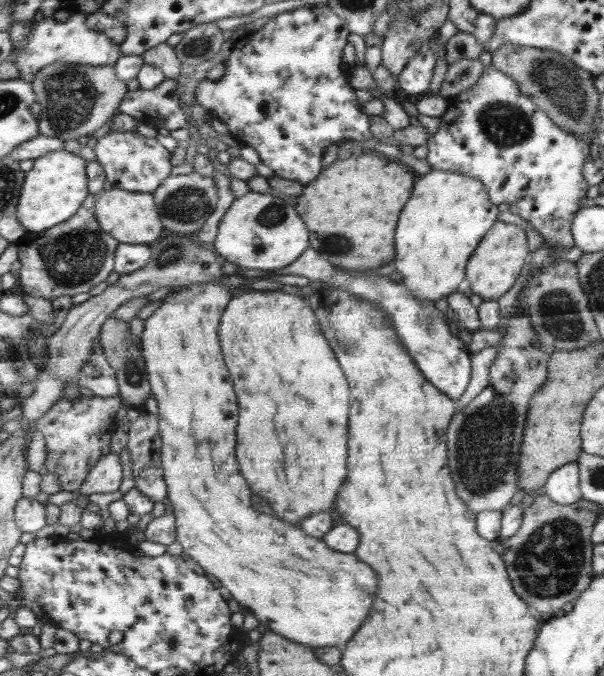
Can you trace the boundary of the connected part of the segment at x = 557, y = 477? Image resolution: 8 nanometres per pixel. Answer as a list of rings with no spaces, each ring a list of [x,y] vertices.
[[[577,461],[558,467],[544,485],[543,493],[558,504],[572,504],[583,498]]]

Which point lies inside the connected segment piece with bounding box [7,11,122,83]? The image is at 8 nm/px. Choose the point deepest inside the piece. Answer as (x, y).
(72, 41)

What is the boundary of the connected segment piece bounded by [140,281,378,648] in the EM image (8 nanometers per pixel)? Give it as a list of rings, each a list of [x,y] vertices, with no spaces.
[[[218,281],[190,283],[183,286],[180,291],[172,291],[166,295],[162,301],[162,305],[144,319],[144,331],[142,331],[140,348],[142,350],[142,358],[144,358],[145,370],[147,373],[148,383],[151,386],[151,394],[158,402],[159,431],[161,436],[161,467],[162,476],[167,486],[167,497],[174,508],[174,516],[176,517],[176,540],[182,545],[183,556],[191,562],[198,563],[206,571],[206,574],[217,578],[223,587],[230,591],[233,603],[236,607],[244,607],[250,611],[258,620],[266,624],[270,631],[287,637],[289,640],[295,641],[297,644],[307,645],[308,647],[332,647],[345,646],[352,636],[356,634],[356,630],[362,626],[362,622],[370,616],[372,610],[372,602],[376,598],[378,592],[378,576],[376,572],[360,562],[359,557],[354,553],[345,553],[336,551],[336,549],[328,547],[327,543],[321,538],[314,538],[304,534],[300,528],[290,526],[282,520],[276,520],[272,516],[266,514],[258,514],[256,510],[252,510],[250,506],[250,490],[248,484],[244,482],[244,478],[238,474],[238,462],[234,458],[234,448],[236,448],[236,418],[238,418],[238,406],[236,406],[236,396],[234,396],[234,388],[232,388],[232,380],[228,376],[228,370],[224,366],[220,348],[222,344],[218,344],[218,326],[222,322],[223,312],[228,306],[228,302],[232,300],[232,291],[230,287],[224,288]]]

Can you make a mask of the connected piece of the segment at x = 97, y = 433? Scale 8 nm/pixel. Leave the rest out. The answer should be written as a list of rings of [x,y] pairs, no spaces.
[[[80,396],[80,398],[60,398],[50,409],[36,421],[36,430],[42,432],[46,442],[47,457],[45,466],[48,473],[58,476],[62,491],[78,491],[80,485],[86,481],[90,469],[102,458],[110,453],[110,438],[117,430],[116,412],[122,407],[122,396],[108,398],[101,396]]]

